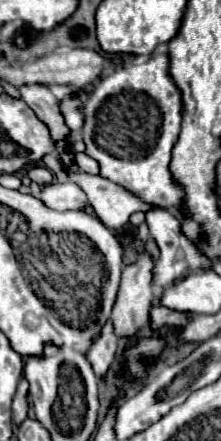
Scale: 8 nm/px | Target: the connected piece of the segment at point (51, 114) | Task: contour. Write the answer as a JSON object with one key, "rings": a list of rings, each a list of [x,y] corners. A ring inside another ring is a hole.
{"rings":[[[23,85],[19,91],[21,91],[21,99],[49,127],[53,145],[57,145],[61,141],[69,141],[71,129],[67,127],[63,113],[59,109],[59,101],[49,91],[49,87],[45,87],[45,85]]]}

